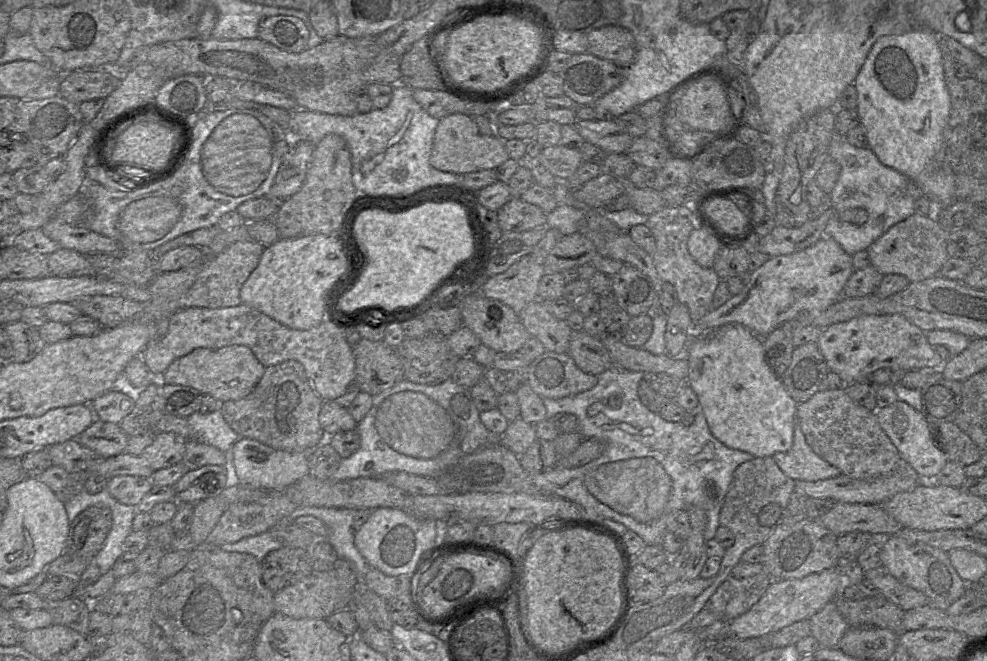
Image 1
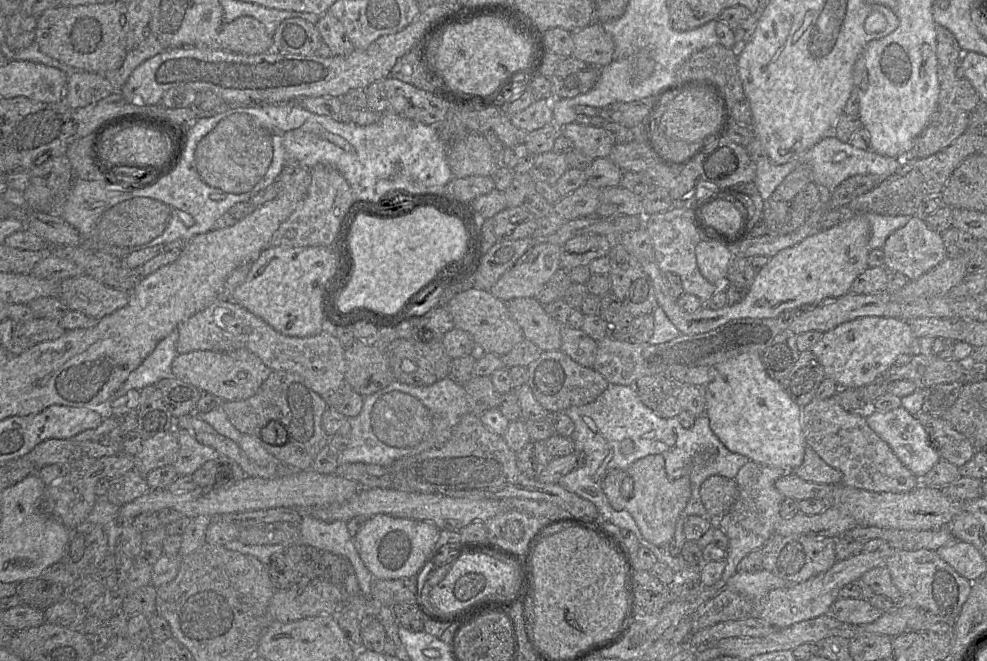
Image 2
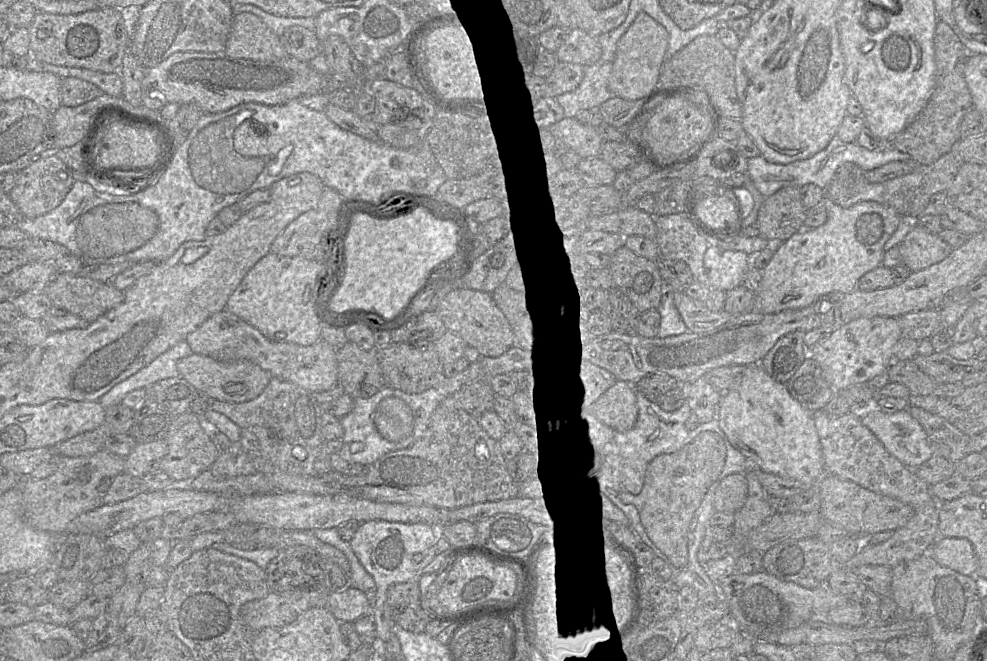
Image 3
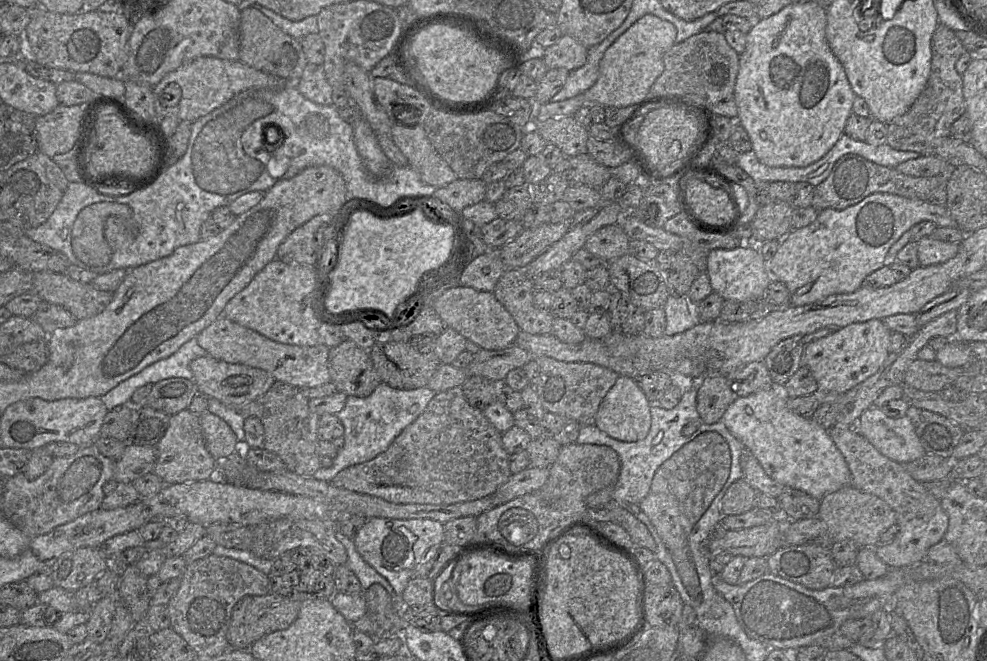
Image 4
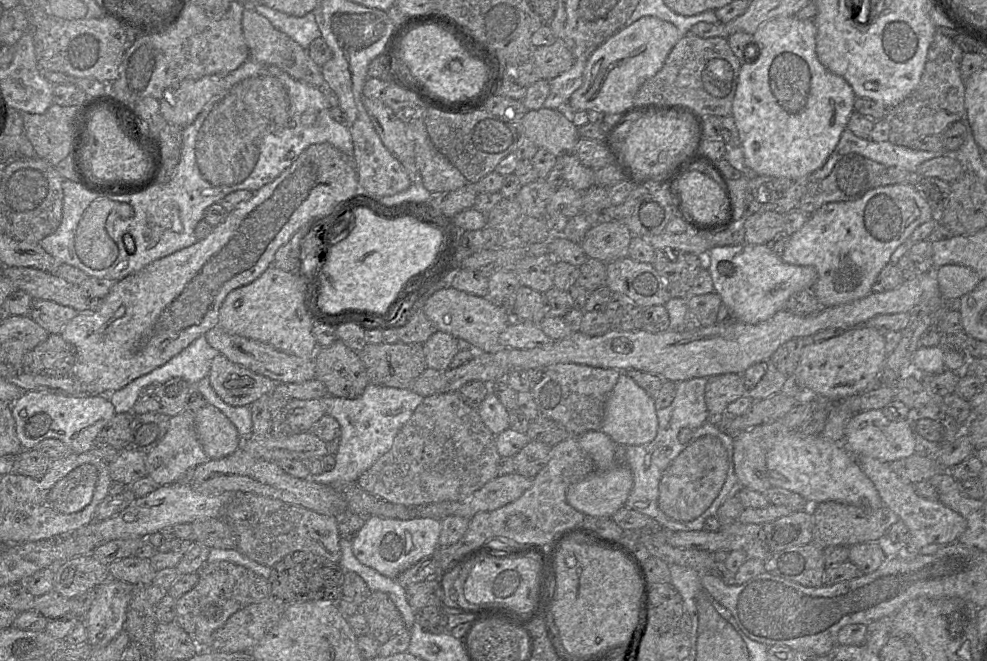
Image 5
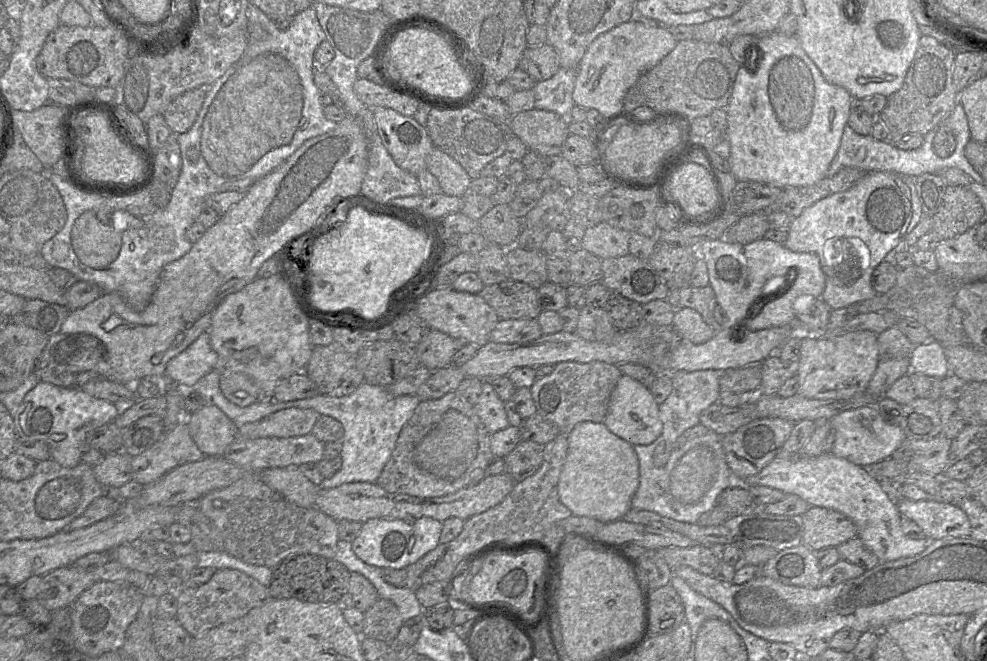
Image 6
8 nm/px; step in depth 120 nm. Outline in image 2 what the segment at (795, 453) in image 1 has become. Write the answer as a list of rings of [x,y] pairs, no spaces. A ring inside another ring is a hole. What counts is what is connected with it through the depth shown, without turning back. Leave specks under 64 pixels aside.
[[[809,446],[805,449],[802,464],[792,471],[795,475],[807,482],[817,484],[838,485],[842,483],[842,473],[829,466],[820,456]]]

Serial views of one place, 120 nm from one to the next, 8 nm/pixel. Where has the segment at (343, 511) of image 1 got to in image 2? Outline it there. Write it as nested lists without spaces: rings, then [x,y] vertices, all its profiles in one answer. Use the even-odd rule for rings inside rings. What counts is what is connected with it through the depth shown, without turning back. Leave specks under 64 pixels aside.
[[[302,513],[302,520],[298,527],[300,544],[310,545],[320,551],[328,551],[340,557],[348,558],[354,567],[360,593],[371,598],[372,585],[375,579],[355,547],[355,536],[349,533],[347,522],[340,520],[325,522]]]

